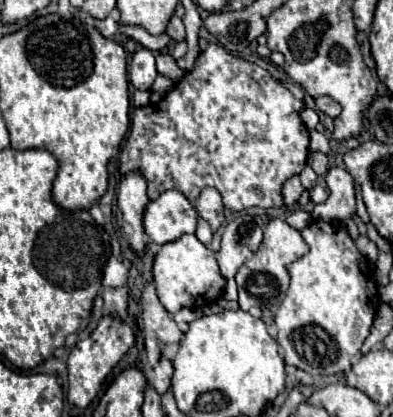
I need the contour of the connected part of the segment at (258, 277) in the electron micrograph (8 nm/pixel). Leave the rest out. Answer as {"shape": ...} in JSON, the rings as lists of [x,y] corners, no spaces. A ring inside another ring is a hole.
{"shape":[[[272,219],[266,229],[264,229],[264,241],[260,249],[254,253],[252,259],[248,259],[236,273],[236,283],[238,283],[238,303],[240,309],[248,311],[250,307],[272,307],[280,305],[286,297],[290,275],[288,275],[288,265],[296,259],[300,259],[308,251],[308,245],[300,237],[296,229],[292,229],[284,219]]]}

